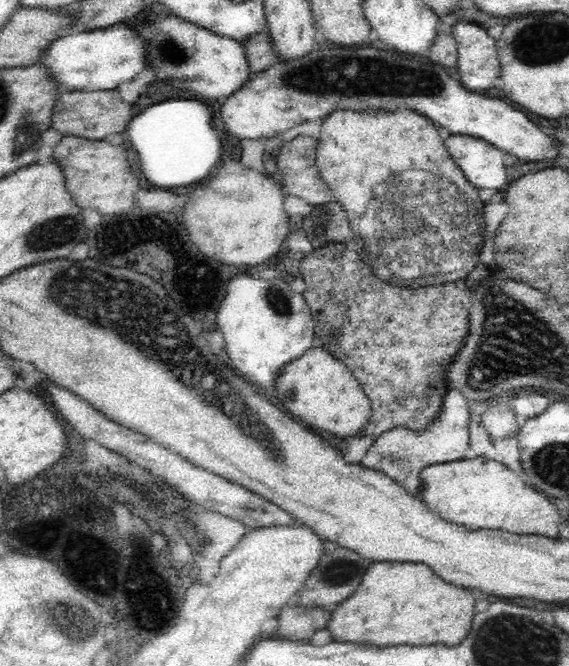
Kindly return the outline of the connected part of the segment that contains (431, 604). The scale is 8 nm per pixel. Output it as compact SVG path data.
M371 561L362 578L362 584L359 584L358 590L351 594L352 596L347 597L348 600L340 602L332 612L320 607L298 607L293 601L286 604L278 613L279 626L276 632L291 641L308 642L317 630L327 628L331 640L336 642L360 642L374 646L398 646L398 644L418 646L442 643L456 647L464 640L473 623L476 598L470 589L442 580L442 577L426 564Z

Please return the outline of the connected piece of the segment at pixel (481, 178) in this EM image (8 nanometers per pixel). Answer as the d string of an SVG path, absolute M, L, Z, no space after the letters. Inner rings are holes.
M450 135L445 139L450 158L476 188L500 190L508 183L505 152L482 139Z

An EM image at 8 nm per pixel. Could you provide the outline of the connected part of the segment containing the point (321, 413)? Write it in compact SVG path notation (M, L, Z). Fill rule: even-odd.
M319 344L281 369L277 392L276 398L284 404L288 414L300 418L312 428L332 432L340 438L348 439L360 434L371 415L370 399L349 366Z

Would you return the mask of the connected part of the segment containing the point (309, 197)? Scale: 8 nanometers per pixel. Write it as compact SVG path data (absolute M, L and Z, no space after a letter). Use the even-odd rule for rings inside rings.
M297 136L276 156L277 174L285 193L304 199L313 206L335 200L315 163L317 139Z

